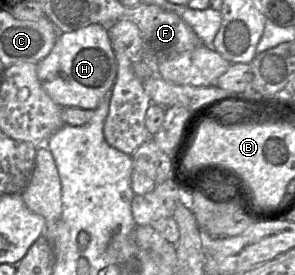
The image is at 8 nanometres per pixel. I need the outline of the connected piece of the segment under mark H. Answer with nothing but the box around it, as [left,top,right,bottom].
[37,25,117,110]

